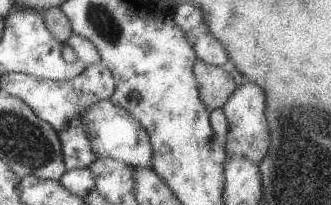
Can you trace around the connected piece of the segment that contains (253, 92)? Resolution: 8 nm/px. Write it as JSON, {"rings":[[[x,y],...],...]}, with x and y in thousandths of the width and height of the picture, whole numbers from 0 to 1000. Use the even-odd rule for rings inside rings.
{"rings":[[[737,371],[734,400],[668,522],[689,585],[686,693],[680,702],[680,737],[689,761],[749,771],[770,800],[782,800],[804,766],[819,683],[819,639],[801,556],[801,522],[801,444]]]}

